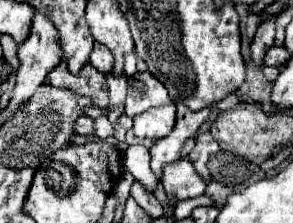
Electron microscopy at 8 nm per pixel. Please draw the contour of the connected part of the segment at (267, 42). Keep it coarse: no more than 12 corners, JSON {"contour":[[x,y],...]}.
{"contour":[[275,16],[257,28],[251,58],[259,66],[275,40]]}

